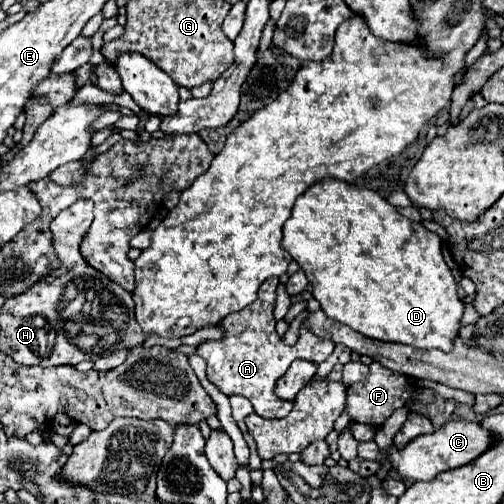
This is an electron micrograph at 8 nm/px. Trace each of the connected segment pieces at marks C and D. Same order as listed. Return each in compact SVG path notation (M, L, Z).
M451 420L445 426L441 426L439 430L435 430L433 434L419 436L419 438L411 440L403 450L397 450L393 446L393 448L383 452L383 450L379 450L379 446L373 440L371 442L361 442L359 444L359 456L365 458L365 460L377 460L377 462L381 462L387 456L393 462L393 466L395 466L395 470L399 472L401 478L433 480L443 470L453 470L453 468L465 466L471 460L475 460L477 456L481 456L487 448L491 448L493 440L495 440L495 436L491 434L491 430L483 428L479 422Z
M319 180L295 202L291 218L283 226L283 248L305 272L313 286L313 298L321 310L353 328L355 332L383 340L403 342L415 348L451 350L451 340L461 328L463 302L457 296L457 282L443 260L441 238L419 222L411 222L371 188L357 188L343 180Z

